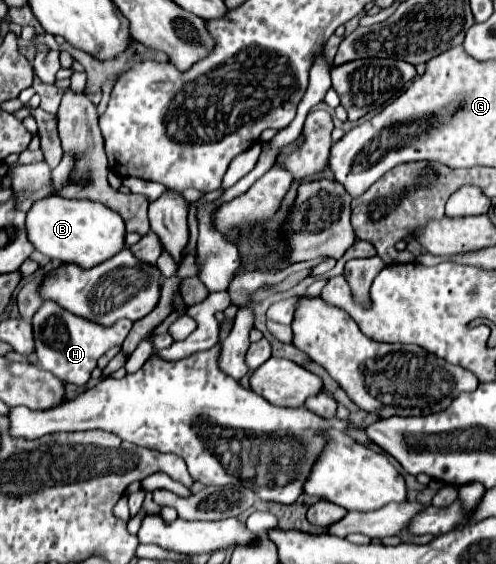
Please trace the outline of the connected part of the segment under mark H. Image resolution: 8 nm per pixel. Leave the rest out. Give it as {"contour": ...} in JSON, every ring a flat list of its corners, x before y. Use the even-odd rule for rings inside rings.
{"contour":[[44,301,40,311,32,319,34,339,36,339,36,355,38,365,44,371,54,373,64,383,86,385,90,373,96,369,96,361,112,347,122,347,124,337,128,337,132,329,132,321,120,319,112,327,102,327,92,321,84,321,82,317,74,317,52,301]]}

